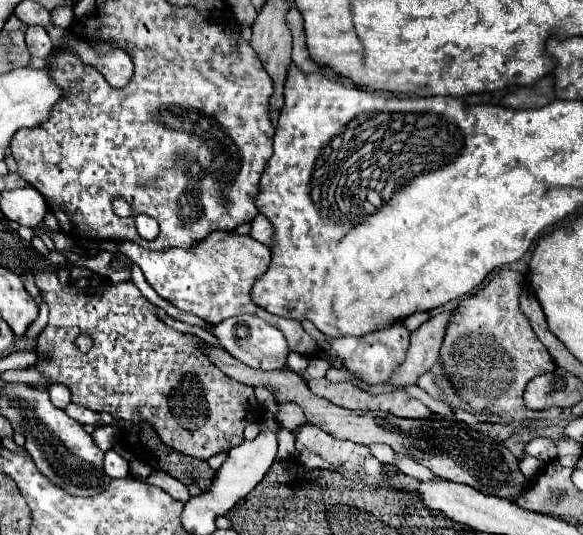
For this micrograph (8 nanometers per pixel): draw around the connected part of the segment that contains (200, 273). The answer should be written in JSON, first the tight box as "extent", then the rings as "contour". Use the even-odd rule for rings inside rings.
{"extent":[118,232,318,356],"contour":[[[212,232],[202,244],[190,248],[190,250],[180,250],[180,248],[170,248],[164,252],[150,252],[144,250],[142,246],[130,242],[130,240],[118,240],[118,250],[126,254],[134,264],[140,266],[144,272],[146,282],[156,290],[156,294],[170,304],[174,304],[178,310],[194,314],[202,318],[206,324],[210,322],[216,326],[218,322],[230,318],[230,316],[240,316],[240,314],[254,314],[262,320],[266,320],[270,326],[282,330],[286,336],[290,352],[298,352],[304,356],[316,354],[318,346],[316,342],[304,332],[300,322],[280,318],[274,314],[268,314],[260,306],[252,304],[250,300],[250,288],[258,276],[262,276],[270,264],[270,250],[268,246],[256,242],[250,236],[236,236],[232,232]]]}

